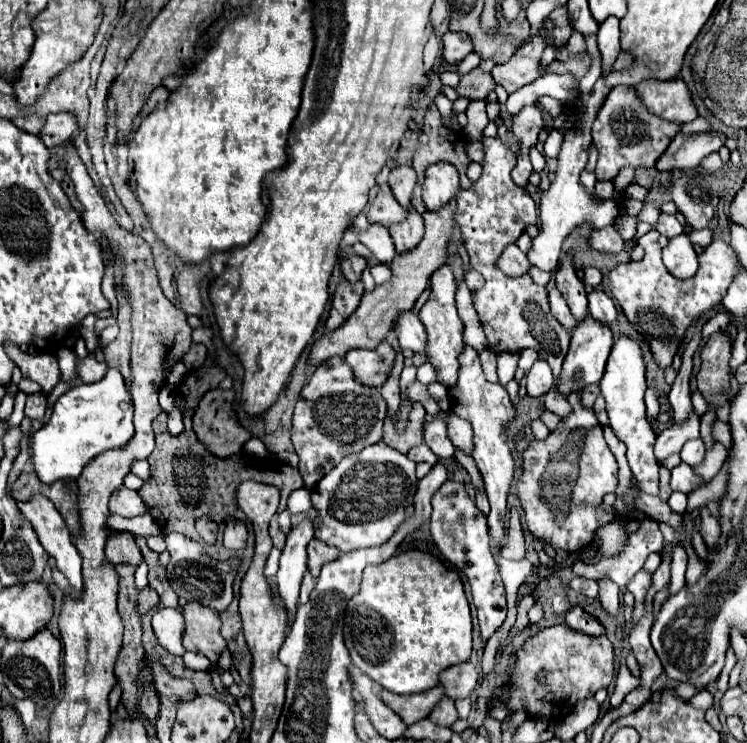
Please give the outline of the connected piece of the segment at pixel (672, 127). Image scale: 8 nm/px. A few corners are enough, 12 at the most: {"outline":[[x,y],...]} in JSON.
{"outline":[[615,86],[593,124],[597,180],[651,168],[681,130]]}

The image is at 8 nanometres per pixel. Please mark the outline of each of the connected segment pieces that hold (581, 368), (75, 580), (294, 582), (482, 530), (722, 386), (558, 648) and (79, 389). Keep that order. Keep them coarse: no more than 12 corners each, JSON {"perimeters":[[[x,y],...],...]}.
{"perimeters":[[[591,316],[571,332],[559,392],[599,382],[613,334]],[[45,496],[17,506],[71,588],[83,588],[81,554]],[[299,522],[281,550],[277,584],[287,610],[295,618],[301,578],[307,572],[307,544],[313,522]],[[463,484],[433,496],[431,536],[471,584],[481,640],[505,622],[487,522]],[[713,334],[701,352],[697,388],[725,404],[731,342]],[[539,630],[493,706],[553,718],[613,680],[607,636]],[[119,370],[55,402],[31,436],[45,484],[133,436]]]}

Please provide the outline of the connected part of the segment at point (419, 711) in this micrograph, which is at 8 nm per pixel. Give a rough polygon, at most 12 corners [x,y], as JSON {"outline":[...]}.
{"outline":[[443,686],[415,696],[381,690],[381,700],[407,726],[429,716],[443,698]]}

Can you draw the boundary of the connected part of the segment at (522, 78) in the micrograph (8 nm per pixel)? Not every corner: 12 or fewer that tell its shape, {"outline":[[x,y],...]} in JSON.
{"outline":[[541,36],[491,70],[509,94],[539,76]]}

